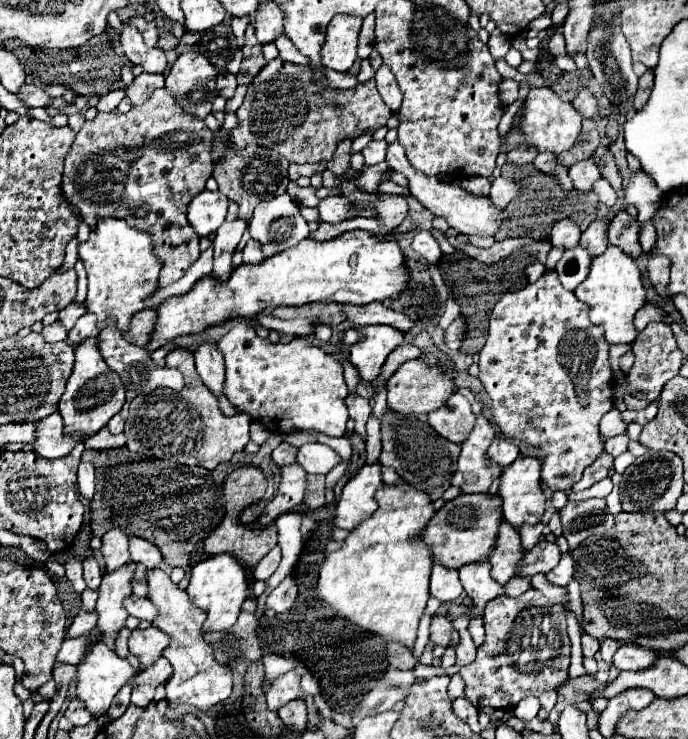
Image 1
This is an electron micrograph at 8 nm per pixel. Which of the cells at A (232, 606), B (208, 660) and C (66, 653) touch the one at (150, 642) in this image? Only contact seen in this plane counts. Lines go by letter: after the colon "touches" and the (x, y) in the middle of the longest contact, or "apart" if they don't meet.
A: apart
B: touches (165, 634)
C: apart

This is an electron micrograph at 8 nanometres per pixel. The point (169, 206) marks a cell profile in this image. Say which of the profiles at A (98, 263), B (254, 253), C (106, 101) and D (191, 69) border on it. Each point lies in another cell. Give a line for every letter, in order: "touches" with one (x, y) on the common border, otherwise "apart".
A: touches (139, 230)
B: apart
C: touches (107, 111)
D: touches (180, 106)

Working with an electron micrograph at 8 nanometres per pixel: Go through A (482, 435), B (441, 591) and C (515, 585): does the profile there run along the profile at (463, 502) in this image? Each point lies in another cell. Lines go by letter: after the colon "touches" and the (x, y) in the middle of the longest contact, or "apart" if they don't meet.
A: touches (474, 493)
B: touches (445, 567)
C: apart

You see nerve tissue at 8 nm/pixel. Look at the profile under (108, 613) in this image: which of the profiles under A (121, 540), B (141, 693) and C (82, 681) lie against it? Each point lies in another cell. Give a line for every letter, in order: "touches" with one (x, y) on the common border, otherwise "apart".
A: touches (119, 567)
B: apart
C: touches (108, 646)

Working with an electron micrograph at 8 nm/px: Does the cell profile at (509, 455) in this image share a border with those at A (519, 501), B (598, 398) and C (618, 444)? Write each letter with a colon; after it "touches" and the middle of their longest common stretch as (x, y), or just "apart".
A: touches (512, 462)
B: touches (508, 438)
C: apart

